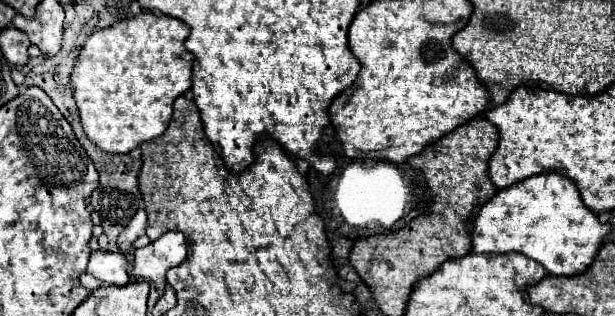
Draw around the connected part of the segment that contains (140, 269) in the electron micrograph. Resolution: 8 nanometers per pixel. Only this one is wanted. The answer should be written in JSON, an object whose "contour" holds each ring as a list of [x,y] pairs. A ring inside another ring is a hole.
{"contour":[[[169,231],[157,241],[149,243],[143,249],[135,249],[133,257],[133,277],[145,279],[155,285],[157,293],[163,295],[165,289],[165,271],[179,265],[187,255],[185,235],[179,231]]]}

